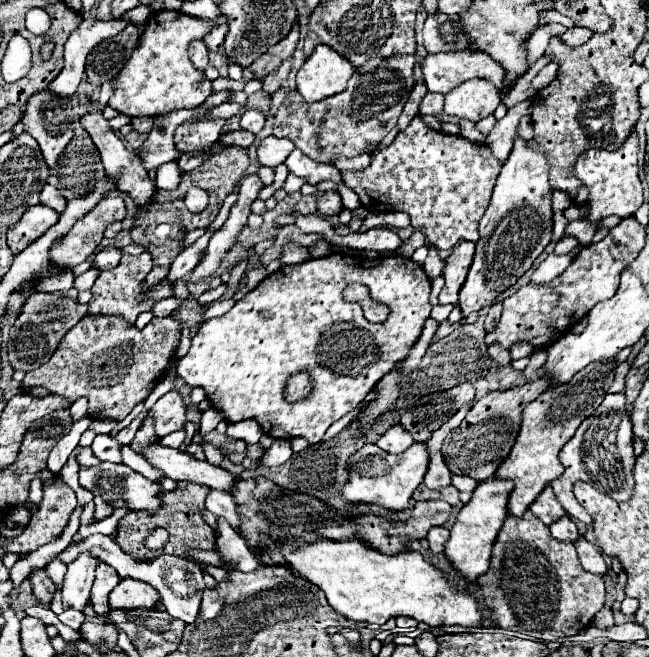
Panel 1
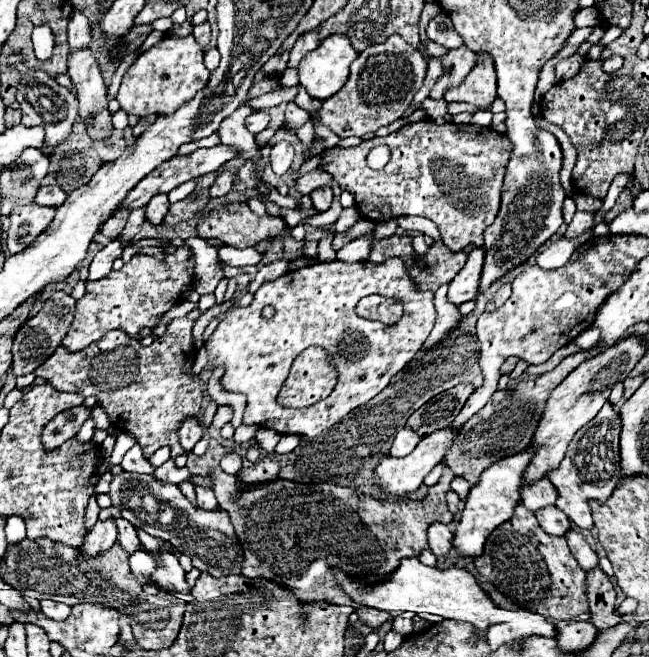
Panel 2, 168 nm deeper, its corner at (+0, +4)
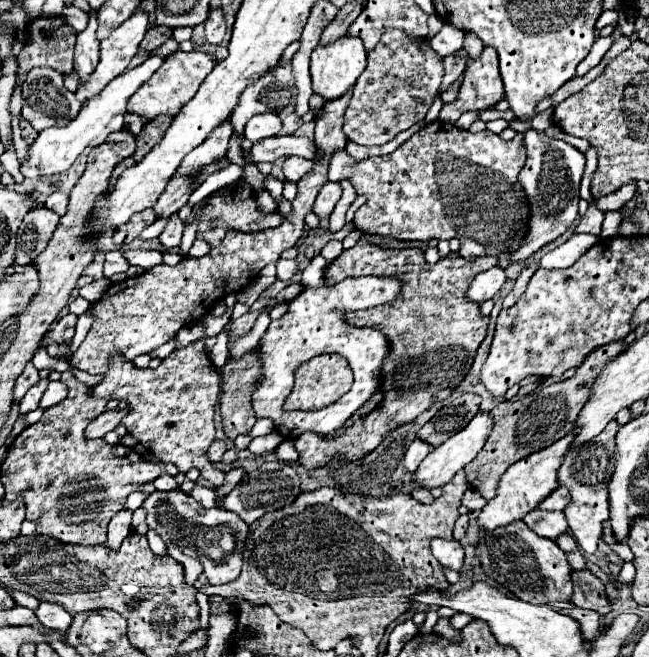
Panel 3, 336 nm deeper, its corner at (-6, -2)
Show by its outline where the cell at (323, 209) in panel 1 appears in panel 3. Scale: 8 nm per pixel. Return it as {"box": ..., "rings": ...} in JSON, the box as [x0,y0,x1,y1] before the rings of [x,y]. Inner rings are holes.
{"box":[314,181,342,223],"rings":[[[328,181],[328,183],[320,189],[320,193],[318,193],[318,197],[316,197],[316,203],[314,203],[314,213],[320,217],[320,223],[324,223],[324,219],[328,219],[328,215],[332,213],[334,205],[336,205],[338,199],[340,199],[340,195],[342,195],[340,183]]]}

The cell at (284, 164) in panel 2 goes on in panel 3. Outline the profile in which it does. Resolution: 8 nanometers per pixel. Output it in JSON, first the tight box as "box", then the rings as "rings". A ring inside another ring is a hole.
{"box":[284,157,314,183],"rings":[[[288,157],[284,163],[284,175],[290,183],[298,183],[302,179],[302,175],[310,173],[314,167],[314,163],[306,161],[306,159],[298,159],[298,157]]]}

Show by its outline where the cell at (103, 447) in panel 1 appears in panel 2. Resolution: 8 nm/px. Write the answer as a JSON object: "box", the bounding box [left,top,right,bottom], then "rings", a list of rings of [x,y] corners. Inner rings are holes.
{"box":[120,445,154,473],"rings":[[[134,445],[132,449],[128,449],[124,453],[120,467],[124,471],[132,471],[132,473],[154,473],[154,467],[148,463],[148,459],[140,451],[140,445]]]}

